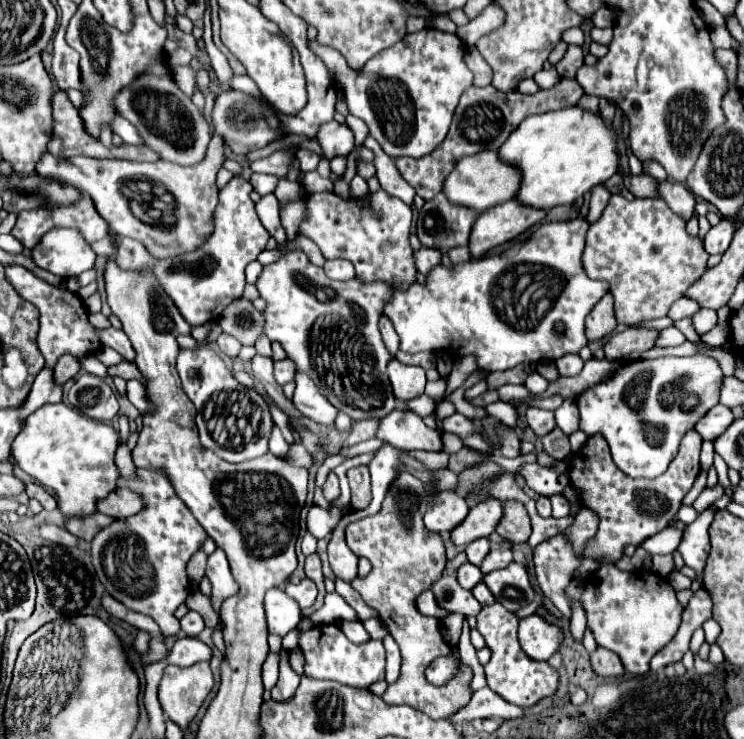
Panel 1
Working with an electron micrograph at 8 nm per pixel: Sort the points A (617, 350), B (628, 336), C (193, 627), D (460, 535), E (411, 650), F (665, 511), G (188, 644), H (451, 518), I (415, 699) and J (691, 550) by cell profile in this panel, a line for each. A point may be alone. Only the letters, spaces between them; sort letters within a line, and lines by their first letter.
A B
C
D
E I
F
G
H
J

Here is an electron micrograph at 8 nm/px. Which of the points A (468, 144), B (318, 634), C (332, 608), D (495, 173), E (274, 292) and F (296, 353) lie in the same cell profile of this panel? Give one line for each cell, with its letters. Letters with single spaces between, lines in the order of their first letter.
A
B
C
D
E F

